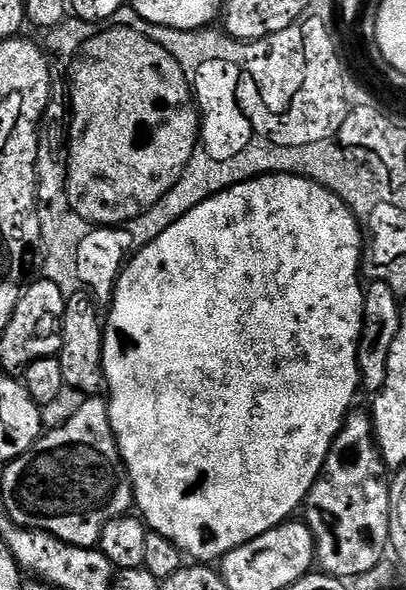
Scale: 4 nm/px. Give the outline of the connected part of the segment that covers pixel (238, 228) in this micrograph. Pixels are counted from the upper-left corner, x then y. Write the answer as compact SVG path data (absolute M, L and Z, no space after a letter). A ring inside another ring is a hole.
M259 175L255 179L233 185L228 191L222 191L213 197L209 197L204 203L197 205L197 209L189 209L189 213L185 213L185 217L181 217L176 223L169 225L169 229L165 229L165 233L161 233L161 237L157 237L153 242L138 248L134 252L135 256L132 259L130 256L126 260L125 266L118 272L117 282L113 287L113 302L109 307L111 312L108 315L106 312L103 329L103 368L107 374L105 387L108 392L111 390L107 404L109 421L113 425L113 433L123 458L123 464L127 466L127 472L131 478L131 487L135 490L135 507L138 514L150 530L161 533L161 537L167 537L169 541L173 541L173 545L177 545L177 549L181 549L184 556L191 558L192 555L195 558L192 560L195 561L222 560L223 556L228 555L233 549L261 537L261 533L269 533L269 529L280 527L283 523L288 522L294 516L291 514L298 507L300 510L304 506L307 494L310 493L312 485L317 481L317 477L325 465L325 457L333 445L335 435L353 410L351 402L354 401L355 394L360 394L361 391L359 382L359 338L363 332L365 283L361 278L361 264L365 254L365 238L363 239L363 231L359 227L362 227L360 220L356 219L355 214L347 208L345 201L341 201L341 197L337 197L329 189L317 185L312 179L306 179L300 175Z

